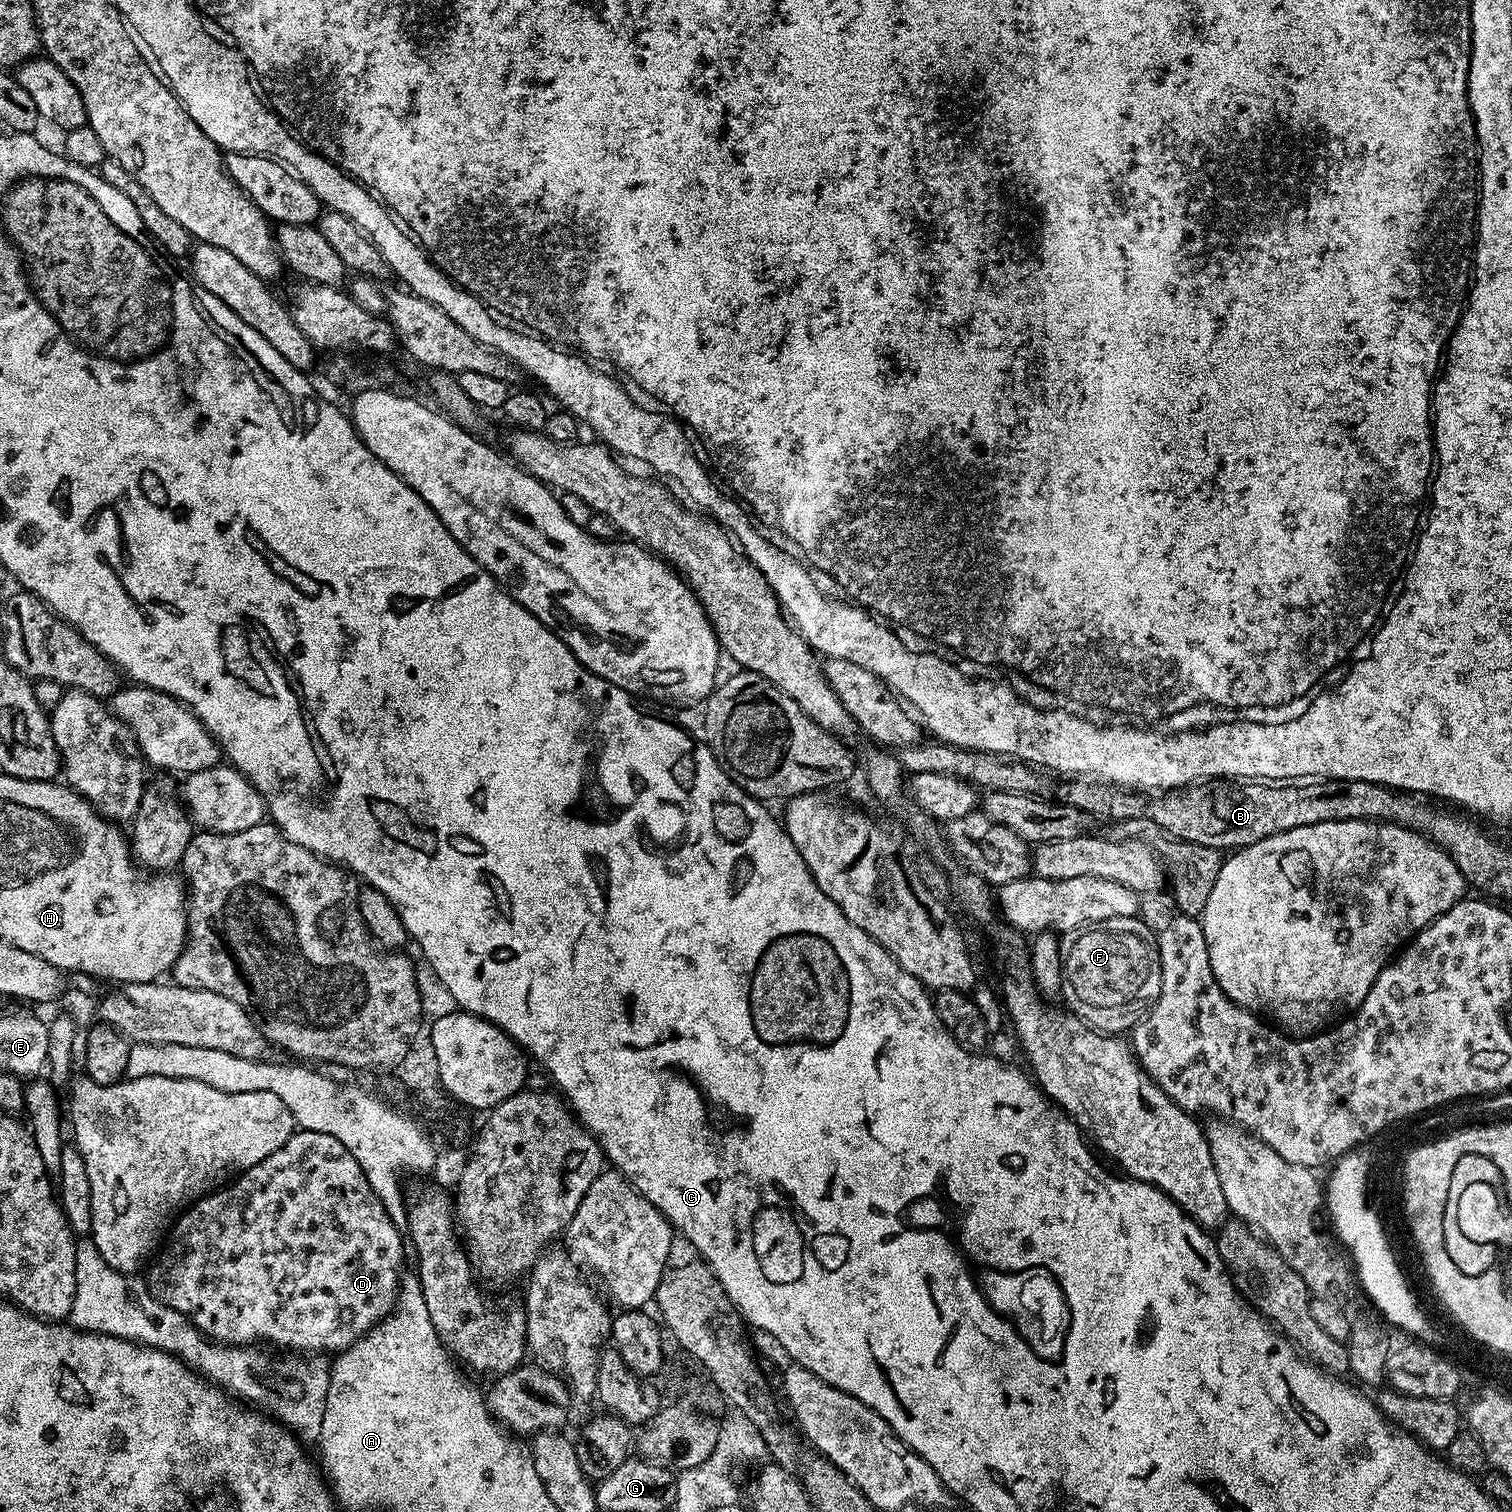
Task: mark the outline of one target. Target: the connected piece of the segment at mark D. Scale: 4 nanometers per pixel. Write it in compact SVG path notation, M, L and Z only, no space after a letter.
M297 1130L282 1147L270 1154L270 1158L241 1172L220 1194L220 1200L216 1194L209 1194L197 1200L179 1217L181 1220L176 1225L171 1225L172 1237L169 1238L168 1245L167 1240L163 1245L164 1253L162 1248L159 1255L151 1261L152 1269L150 1264L146 1272L148 1289L154 1294L154 1298L187 1316L205 1336L225 1346L252 1346L255 1345L255 1340L269 1340L280 1348L292 1348L288 1350L296 1354L339 1354L360 1336L365 1336L395 1308L402 1279L400 1267L404 1264L401 1229L388 1217L382 1202L376 1197L374 1190L369 1188L366 1174L354 1154L350 1154L350 1150L347 1150L338 1138L330 1134Z

